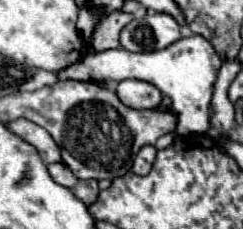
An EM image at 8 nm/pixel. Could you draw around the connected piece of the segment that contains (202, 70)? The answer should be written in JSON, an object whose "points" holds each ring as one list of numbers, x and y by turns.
{"points":[[200,35,182,37,176,43,168,45,162,51,152,53,130,53,126,49,110,49,96,55,86,55,76,65,58,73,58,79,76,79,76,81,124,81,140,79,156,85,164,95,172,99,172,109,178,115,178,135,202,135,208,131,210,119,210,99,212,85,222,61,216,55,214,47]]}

